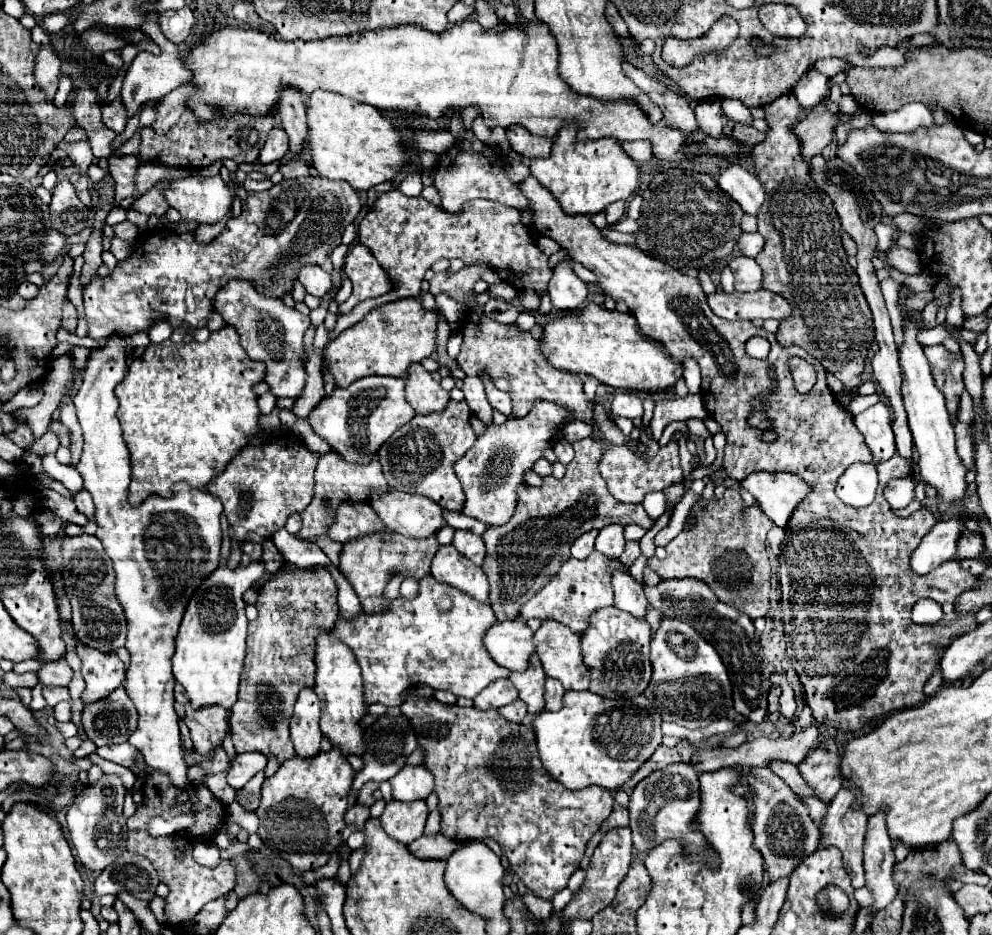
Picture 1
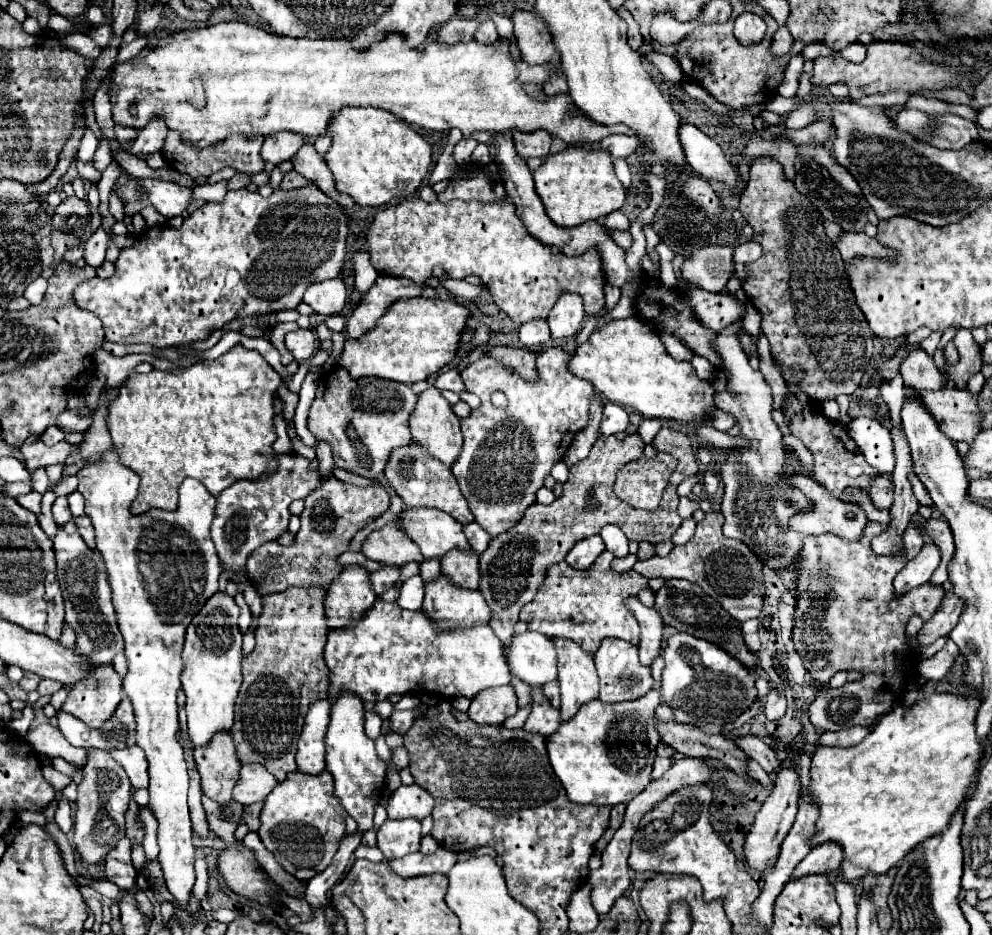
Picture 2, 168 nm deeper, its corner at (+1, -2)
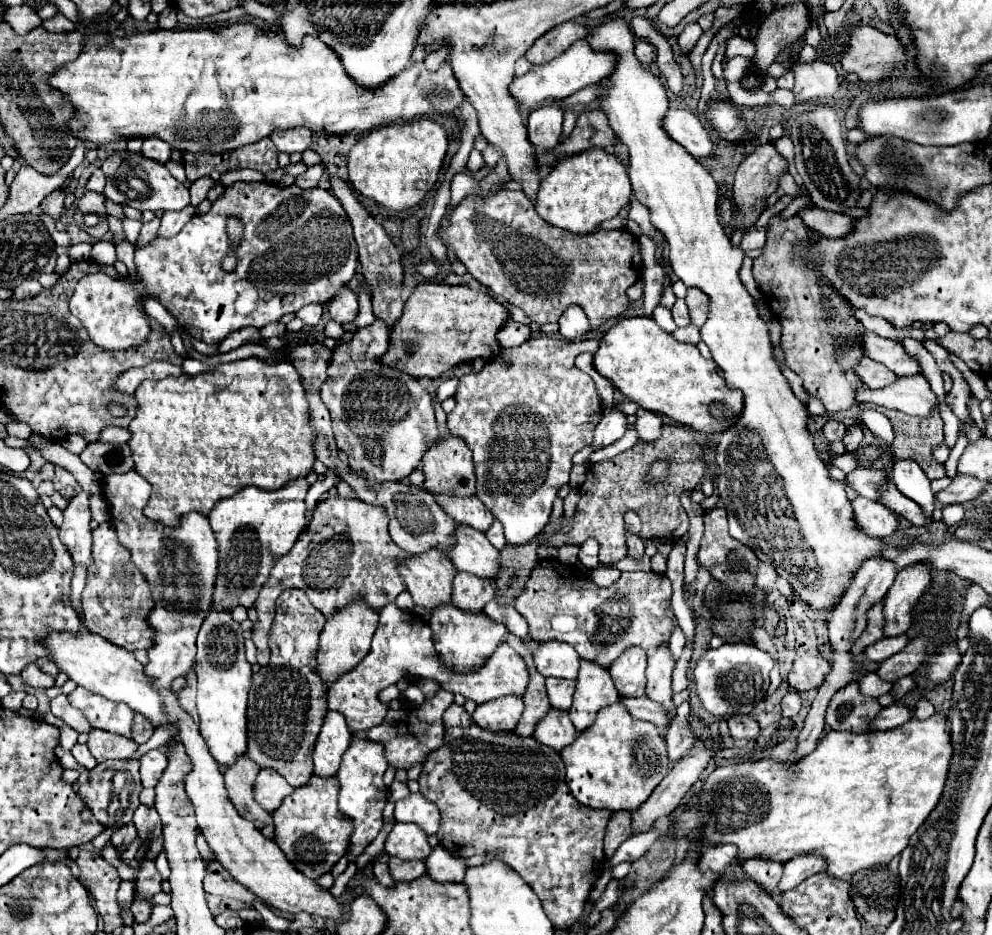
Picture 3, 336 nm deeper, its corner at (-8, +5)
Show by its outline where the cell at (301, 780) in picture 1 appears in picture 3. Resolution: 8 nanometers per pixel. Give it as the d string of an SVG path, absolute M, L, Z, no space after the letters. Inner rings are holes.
M313 775L307 785L297 787L287 801L279 805L273 813L275 837L273 841L281 847L287 859L309 879L317 879L323 873L329 873L333 865L345 855L351 837L351 821L339 813L337 807L339 781L337 777L317 777Z

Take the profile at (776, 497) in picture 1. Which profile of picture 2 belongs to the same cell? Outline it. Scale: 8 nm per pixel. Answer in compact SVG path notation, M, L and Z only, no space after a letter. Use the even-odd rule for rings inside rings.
M794 474L790 476L790 480L794 480L796 488L802 488L804 494L814 502L814 510L812 512L800 512L796 516L790 518L790 528L796 532L802 532L804 536L820 536L820 534L836 534L844 540L858 540L864 534L864 528L868 524L866 512L856 506L856 504L848 504L842 502L838 498L834 498L822 484L814 482L810 476L804 474Z

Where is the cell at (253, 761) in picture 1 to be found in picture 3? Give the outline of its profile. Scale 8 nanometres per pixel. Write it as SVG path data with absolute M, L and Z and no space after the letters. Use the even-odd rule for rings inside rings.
M261 769L253 789L255 801L269 813L275 811L291 791L293 787L285 781L283 775L275 773L275 769Z

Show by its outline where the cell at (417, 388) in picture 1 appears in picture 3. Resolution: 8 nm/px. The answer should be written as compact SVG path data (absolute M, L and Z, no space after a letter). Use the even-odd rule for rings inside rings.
M451 431L445 437L437 437L431 445L427 445L427 453L423 455L421 469L425 473L423 487L431 493L447 493L447 495L475 495L475 473L471 461L471 449L463 437L455 437Z

